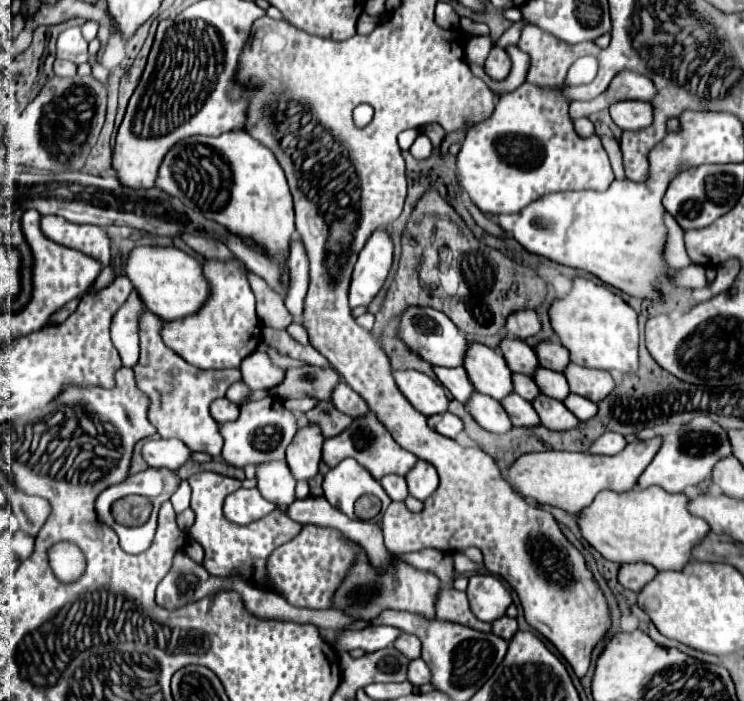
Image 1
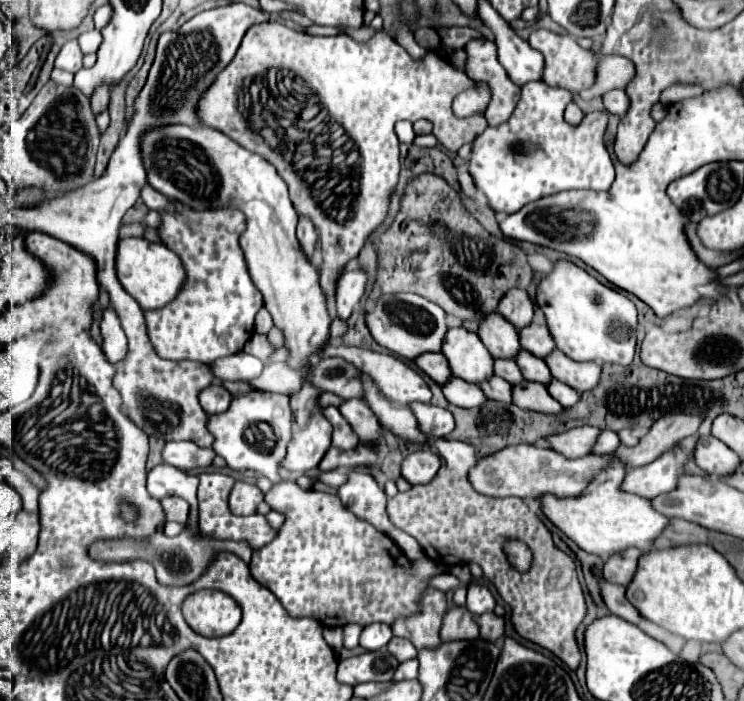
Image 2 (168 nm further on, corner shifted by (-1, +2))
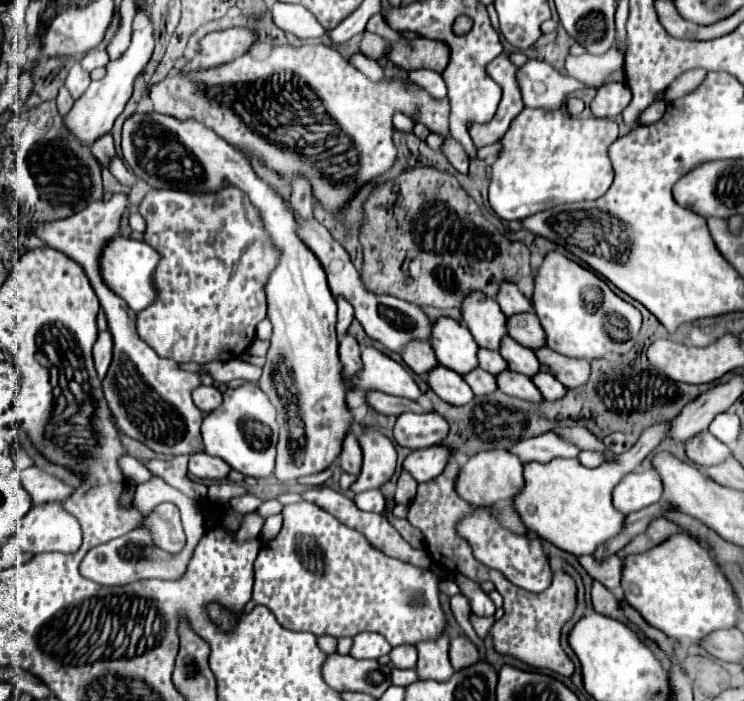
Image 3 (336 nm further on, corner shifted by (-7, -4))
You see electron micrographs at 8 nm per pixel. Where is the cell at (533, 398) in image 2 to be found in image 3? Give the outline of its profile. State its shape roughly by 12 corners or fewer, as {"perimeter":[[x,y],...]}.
{"perimeter":[[504,369],[496,375],[500,391],[526,401],[542,401],[530,377]]}

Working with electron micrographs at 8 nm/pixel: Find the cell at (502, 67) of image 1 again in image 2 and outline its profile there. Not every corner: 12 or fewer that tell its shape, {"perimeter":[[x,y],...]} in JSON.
{"perimeter":[[472,39],[466,73],[486,83],[488,125],[504,123],[520,87],[500,65],[494,41]]}

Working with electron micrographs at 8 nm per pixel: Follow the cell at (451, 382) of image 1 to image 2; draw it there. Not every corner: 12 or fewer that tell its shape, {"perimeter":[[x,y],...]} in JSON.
{"perimeter":[[426,353],[416,365],[438,385],[452,379],[450,365],[440,353]]}

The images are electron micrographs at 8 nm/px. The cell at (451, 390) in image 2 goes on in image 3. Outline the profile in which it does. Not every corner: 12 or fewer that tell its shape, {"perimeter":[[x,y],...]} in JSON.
{"perimeter":[[436,365],[426,373],[432,391],[450,405],[474,395],[456,371]]}

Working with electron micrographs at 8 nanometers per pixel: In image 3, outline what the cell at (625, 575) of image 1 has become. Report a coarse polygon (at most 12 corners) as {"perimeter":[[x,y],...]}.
{"perimeter":[[578,557],[586,573],[614,595],[620,593],[622,559]]}

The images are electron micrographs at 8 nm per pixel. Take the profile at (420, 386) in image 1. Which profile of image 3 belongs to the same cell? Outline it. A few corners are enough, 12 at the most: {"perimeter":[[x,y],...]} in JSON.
{"perimeter":[[362,347],[362,369],[352,381],[348,407],[357,439],[357,414],[368,411],[366,391],[420,397],[400,363],[374,347]]}

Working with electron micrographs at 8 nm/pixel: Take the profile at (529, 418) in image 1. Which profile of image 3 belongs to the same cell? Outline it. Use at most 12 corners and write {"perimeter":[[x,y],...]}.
{"perimeter":[[480,367],[462,377],[474,395],[496,391],[494,375]]}

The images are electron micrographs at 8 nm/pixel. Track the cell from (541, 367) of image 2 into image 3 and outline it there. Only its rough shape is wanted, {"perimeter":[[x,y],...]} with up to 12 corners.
{"perimeter":[[508,335],[500,341],[500,355],[508,369],[522,375],[540,371],[532,349]]}

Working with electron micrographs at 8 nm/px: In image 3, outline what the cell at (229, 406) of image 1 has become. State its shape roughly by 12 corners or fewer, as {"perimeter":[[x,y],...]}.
{"perimeter":[[196,387],[192,399],[202,413],[222,403],[216,387]]}

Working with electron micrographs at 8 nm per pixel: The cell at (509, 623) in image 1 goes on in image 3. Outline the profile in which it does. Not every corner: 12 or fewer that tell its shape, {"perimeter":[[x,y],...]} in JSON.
{"perimeter":[[470,615],[476,635],[488,635],[494,617]]}

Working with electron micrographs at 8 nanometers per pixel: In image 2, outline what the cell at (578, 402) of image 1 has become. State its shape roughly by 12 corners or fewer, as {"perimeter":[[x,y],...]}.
{"perimeter":[[556,381],[548,391],[566,409],[580,401],[580,393]]}

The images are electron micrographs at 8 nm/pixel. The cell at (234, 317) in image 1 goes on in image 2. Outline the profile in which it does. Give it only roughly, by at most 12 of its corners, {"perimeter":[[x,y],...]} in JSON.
{"perimeter":[[162,213],[182,297],[146,311],[164,359],[240,353],[264,305],[242,213]]}

